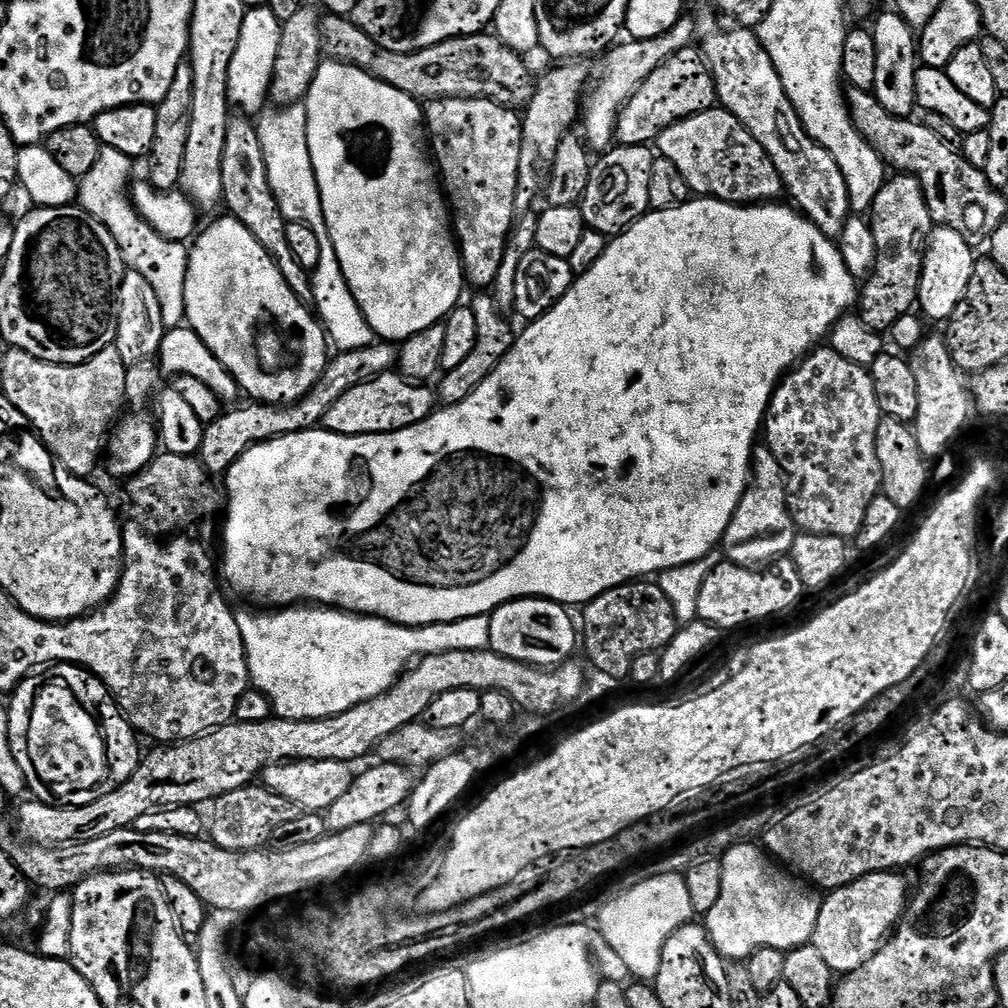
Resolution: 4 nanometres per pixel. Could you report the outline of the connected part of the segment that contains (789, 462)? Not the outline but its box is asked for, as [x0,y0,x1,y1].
[762,346,882,538]

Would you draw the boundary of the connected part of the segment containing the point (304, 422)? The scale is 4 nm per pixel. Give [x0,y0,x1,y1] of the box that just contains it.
[198,342,398,477]

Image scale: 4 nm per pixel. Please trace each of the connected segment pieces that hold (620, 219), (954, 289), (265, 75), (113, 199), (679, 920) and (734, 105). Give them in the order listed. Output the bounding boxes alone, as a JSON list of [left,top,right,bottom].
[[578,144,655,238],[918,227,977,321],[227,6,283,116],[78,147,190,329],[598,871,694,982],[702,28,852,238]]

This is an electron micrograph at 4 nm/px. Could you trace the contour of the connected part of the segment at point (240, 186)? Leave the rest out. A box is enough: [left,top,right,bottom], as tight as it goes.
[222,114,314,305]

